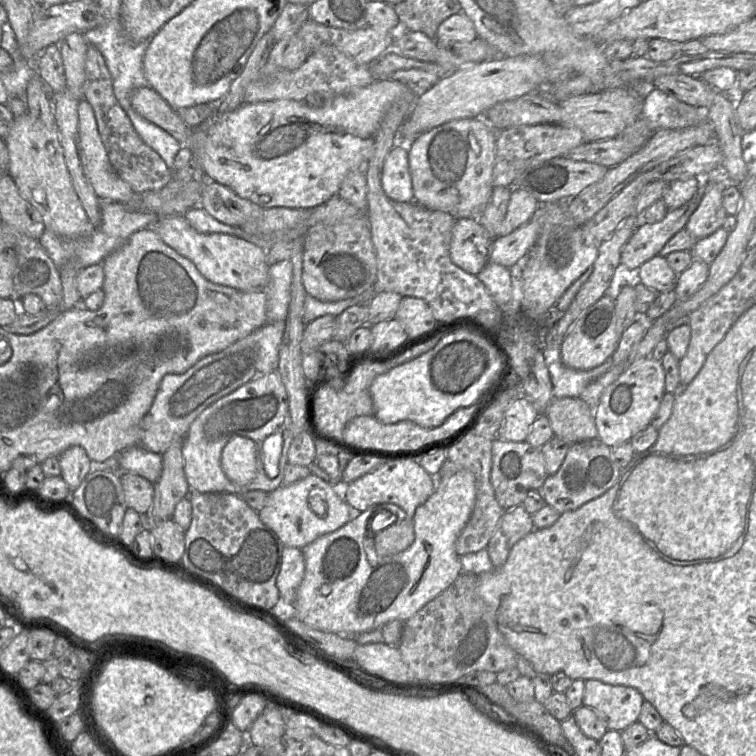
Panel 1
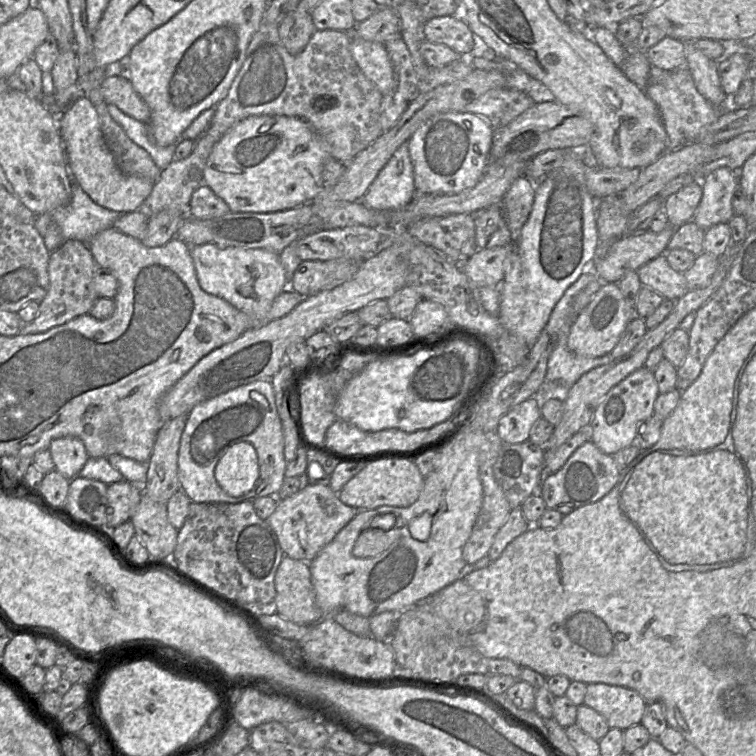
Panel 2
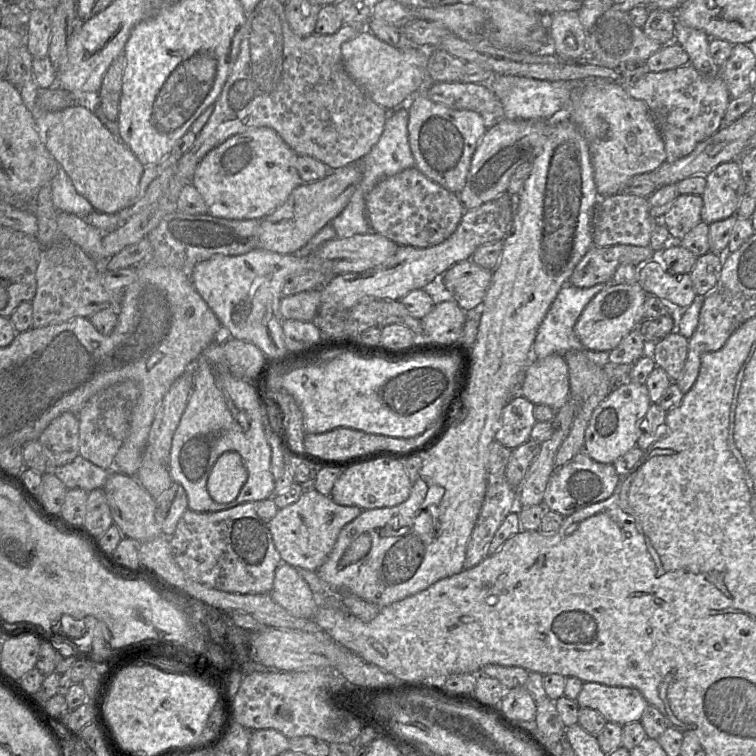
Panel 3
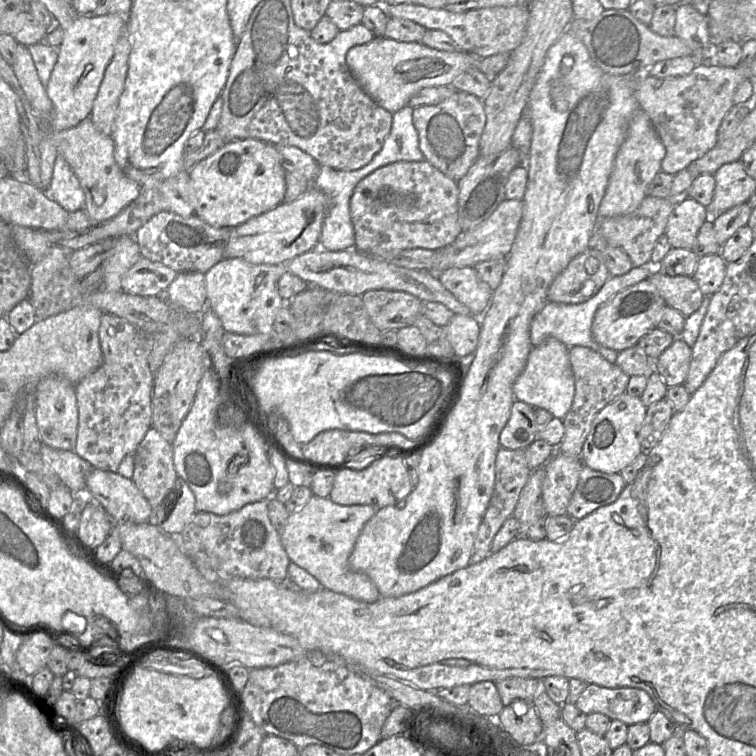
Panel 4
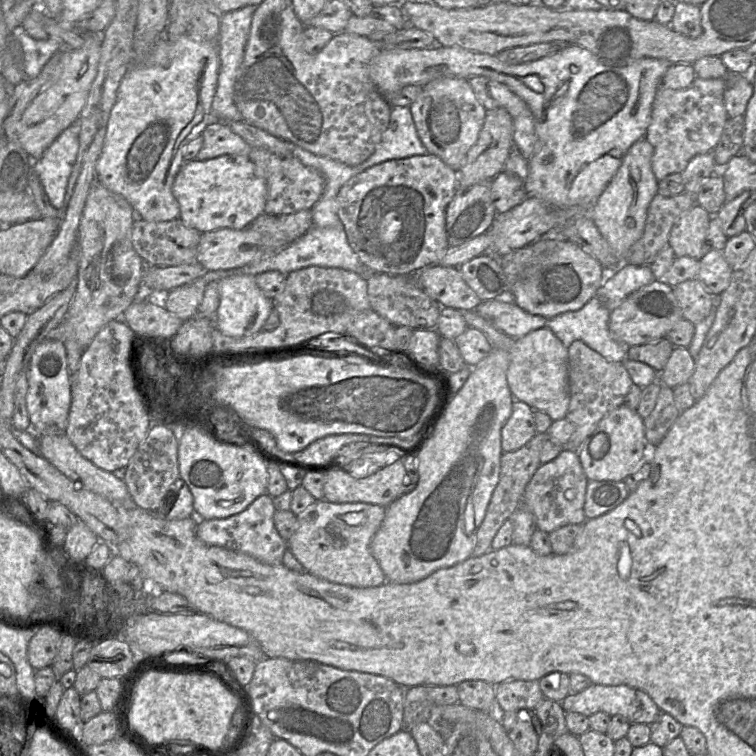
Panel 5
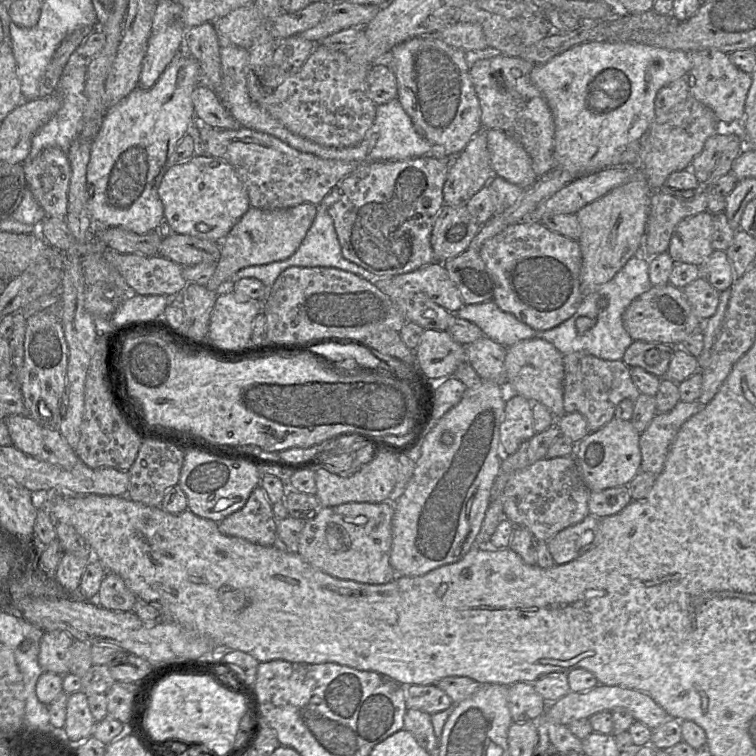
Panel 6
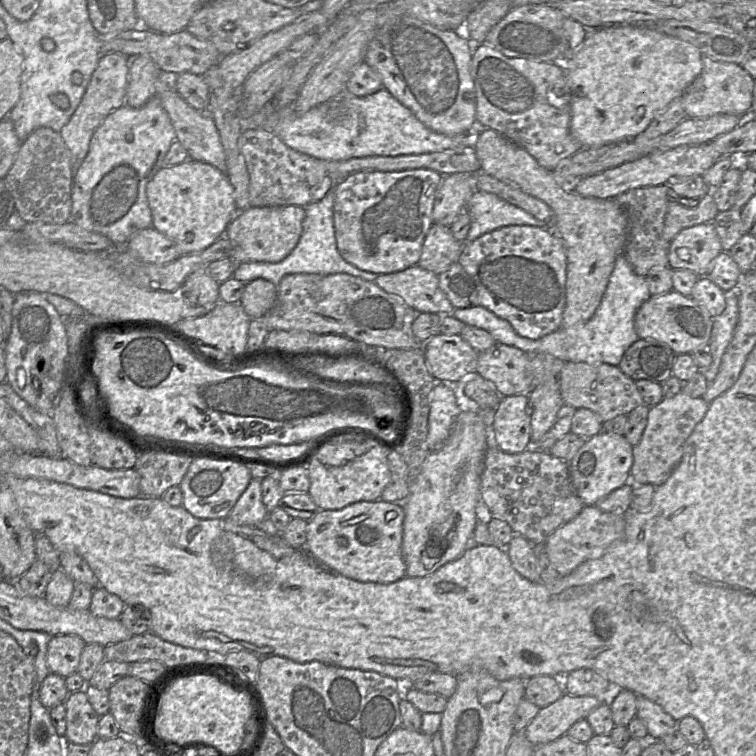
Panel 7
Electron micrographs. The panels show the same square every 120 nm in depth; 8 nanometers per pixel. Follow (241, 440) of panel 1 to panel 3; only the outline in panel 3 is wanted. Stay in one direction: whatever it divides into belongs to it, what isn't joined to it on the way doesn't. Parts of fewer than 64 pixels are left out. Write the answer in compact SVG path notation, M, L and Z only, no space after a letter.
M223 453L210 473L207 482L208 492L219 503L234 501L248 480L248 472L239 453Z

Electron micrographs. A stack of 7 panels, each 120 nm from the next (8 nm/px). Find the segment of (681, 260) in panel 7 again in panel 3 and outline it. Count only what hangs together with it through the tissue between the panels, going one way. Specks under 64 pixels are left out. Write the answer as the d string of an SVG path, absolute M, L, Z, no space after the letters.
M680 194L670 210L662 217L671 235L671 241L680 242L701 221L703 198L700 195Z

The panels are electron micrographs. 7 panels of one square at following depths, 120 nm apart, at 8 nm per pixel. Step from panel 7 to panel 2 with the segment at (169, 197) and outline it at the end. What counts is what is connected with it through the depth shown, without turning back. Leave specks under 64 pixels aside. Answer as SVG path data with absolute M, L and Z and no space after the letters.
M284 115L250 116L234 125L214 146L203 183L226 202L232 213L286 211L322 193L322 171L328 158L326 143L305 120Z

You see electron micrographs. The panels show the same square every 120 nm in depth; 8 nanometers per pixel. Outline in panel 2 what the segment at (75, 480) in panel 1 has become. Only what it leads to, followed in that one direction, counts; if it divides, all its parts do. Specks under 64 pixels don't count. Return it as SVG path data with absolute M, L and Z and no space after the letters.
M62 437L51 441L48 450L55 470L69 482L78 476L89 456L81 440L75 437Z

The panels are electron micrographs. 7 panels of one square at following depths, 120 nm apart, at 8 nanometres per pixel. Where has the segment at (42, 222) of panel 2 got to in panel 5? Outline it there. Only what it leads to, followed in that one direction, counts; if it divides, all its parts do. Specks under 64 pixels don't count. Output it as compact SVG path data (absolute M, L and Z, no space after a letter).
M78 122L65 129L39 159L33 159L32 170L40 178L51 204L61 211L68 180L79 148Z

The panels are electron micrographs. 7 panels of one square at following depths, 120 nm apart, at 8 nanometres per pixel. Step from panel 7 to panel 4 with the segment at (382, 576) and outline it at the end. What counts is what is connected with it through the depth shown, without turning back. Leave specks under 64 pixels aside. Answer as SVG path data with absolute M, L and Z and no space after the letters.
M313 495L304 506L290 513L280 533L281 543L291 562L314 576L323 588L373 603L381 598L377 587L366 574L352 570L348 560L364 525L375 513L370 505L339 505L329 497Z

